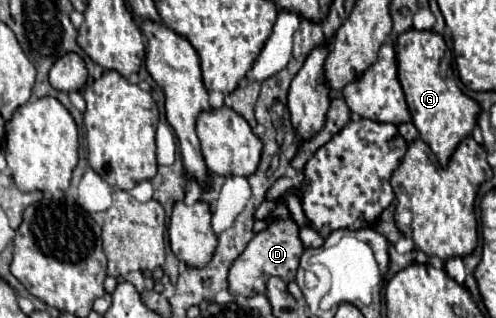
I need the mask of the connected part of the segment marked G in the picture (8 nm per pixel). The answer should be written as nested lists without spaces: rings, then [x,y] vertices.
[[[417,29],[403,31],[397,37],[395,51],[397,51],[397,65],[399,65],[399,81],[407,97],[407,105],[409,105],[413,123],[419,131],[419,137],[431,147],[439,165],[447,165],[451,153],[455,151],[455,145],[463,137],[471,135],[477,123],[475,117],[479,113],[479,105],[477,101],[467,97],[457,87],[457,83],[453,83],[455,77],[441,75],[441,57],[445,55],[447,45],[439,33],[417,31]]]

